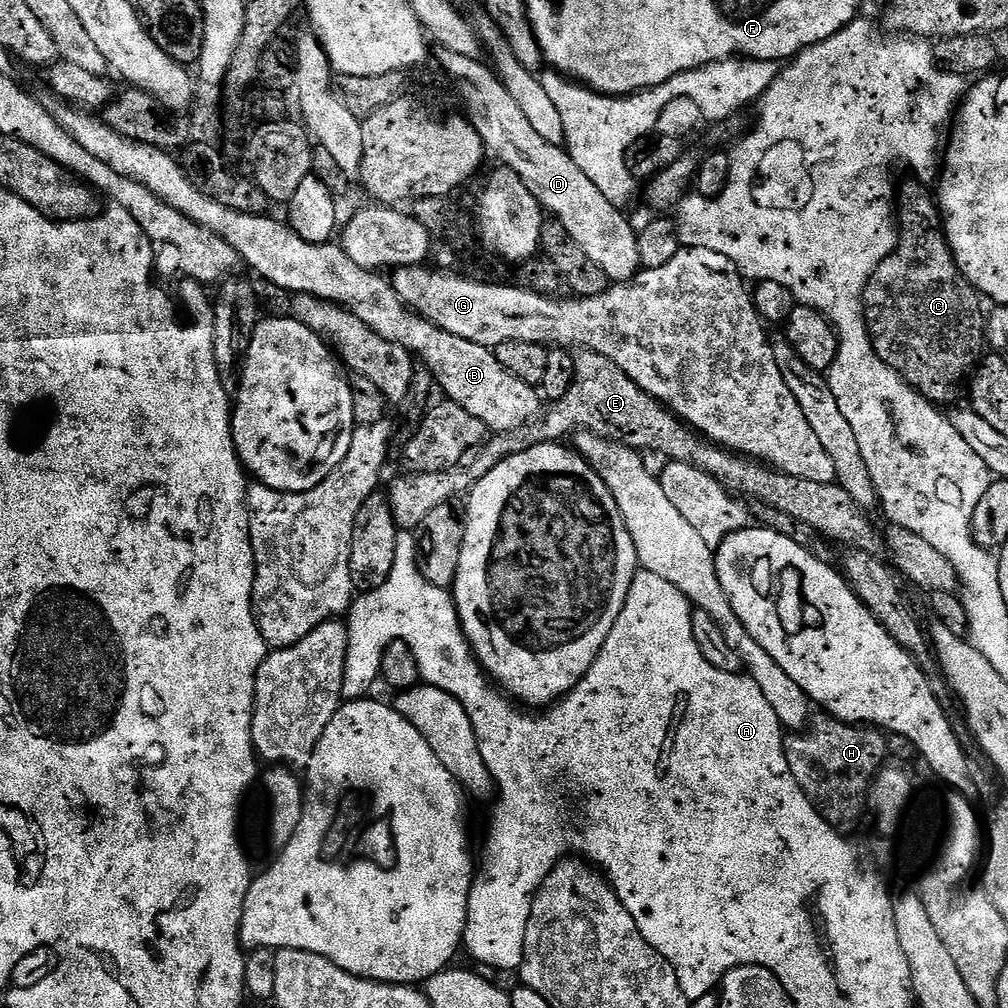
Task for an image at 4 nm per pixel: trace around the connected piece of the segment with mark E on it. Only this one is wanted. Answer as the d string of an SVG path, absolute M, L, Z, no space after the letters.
M580 350L577 353L577 356L574 356L572 385L566 394L566 398L549 403L546 410L541 411L540 415L533 418L533 420L527 420L518 430L495 433L480 448L480 457L473 464L453 466L446 472L409 471L408 476L398 477L389 488L386 488L390 510L394 514L394 522L397 528L401 530L407 530L407 528L412 528L412 530L420 529L422 522L426 522L428 515L438 506L453 503L457 498L467 497L472 487L478 482L482 482L482 478L486 478L486 474L490 474L490 470L494 470L494 466L498 466L498 462L502 462L514 454L522 454L527 448L533 448L539 444L555 444L563 441L565 439L563 436L568 434L570 436L577 430L587 430L599 432L600 435L609 438L618 437L620 443L627 444L628 447L637 449L641 453L657 452L658 455L665 456L663 458L665 461L682 462L686 466L694 466L698 470L710 474L721 484L733 489L738 488L742 492L740 494L749 501L756 500L757 505L774 506L778 510L782 510L783 513L790 514L798 524L804 524L806 527L812 528L829 541L837 542L836 540L838 540L844 544L843 546L857 548L863 552L875 553L877 551L876 547L880 544L880 532L876 529L875 522L868 517L871 515L850 494L846 494L846 490L840 484L835 482L830 484L810 482L810 478L791 476L755 458L749 458L721 445L713 444L711 440L701 436L695 428L685 424L668 405L661 404L653 396L646 394L646 390L642 390L642 386L638 386L638 382L630 379L626 374L626 370L618 370L618 366L614 366L614 362L610 362L610 358L587 350Z

